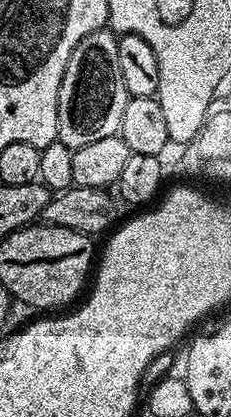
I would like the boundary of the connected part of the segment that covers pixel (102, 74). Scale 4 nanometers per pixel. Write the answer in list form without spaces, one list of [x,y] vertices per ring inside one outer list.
[[[94,30],[79,41],[69,56],[69,64],[61,80],[57,120],[58,141],[66,144],[71,151],[85,148],[85,144],[93,144],[96,140],[114,138],[119,133],[121,112],[125,112],[129,95],[125,80],[121,80],[121,64],[117,64],[118,43],[114,30]]]

